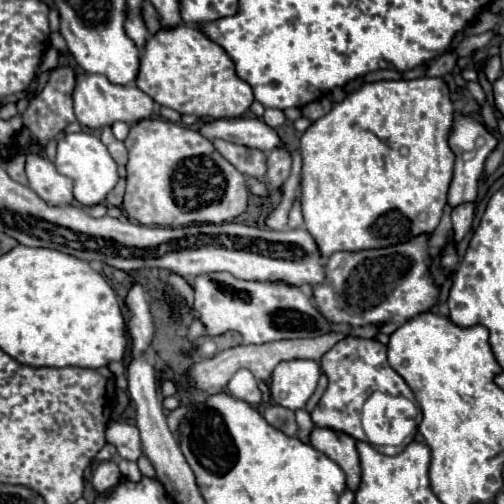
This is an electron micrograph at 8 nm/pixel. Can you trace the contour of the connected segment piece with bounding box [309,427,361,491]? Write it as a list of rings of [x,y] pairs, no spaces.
[[[313,427],[309,435],[309,443],[329,455],[347,477],[347,487],[351,491],[357,491],[359,479],[361,479],[361,467],[359,467],[359,455],[355,449],[355,439],[351,439],[347,433],[333,431],[327,427]]]

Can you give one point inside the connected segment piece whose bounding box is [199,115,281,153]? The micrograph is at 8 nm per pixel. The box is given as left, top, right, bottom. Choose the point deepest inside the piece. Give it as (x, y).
(249, 131)

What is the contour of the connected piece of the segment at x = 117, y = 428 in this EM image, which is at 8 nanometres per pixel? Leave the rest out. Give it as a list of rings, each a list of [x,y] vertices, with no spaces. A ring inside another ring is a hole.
[[[109,421],[107,431],[105,431],[105,439],[107,439],[107,443],[117,447],[119,457],[129,459],[129,461],[139,459],[141,443],[139,443],[139,431],[135,425],[123,425],[123,423]]]

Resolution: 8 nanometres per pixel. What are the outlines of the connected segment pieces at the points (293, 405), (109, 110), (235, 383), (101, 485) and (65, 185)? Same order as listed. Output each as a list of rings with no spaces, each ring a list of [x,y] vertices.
[[[311,359],[281,361],[273,371],[271,397],[275,403],[287,409],[303,409],[307,399],[313,395],[321,369]]]
[[[81,73],[75,77],[75,89],[73,89],[73,107],[75,117],[83,127],[89,129],[101,129],[105,125],[111,125],[115,121],[125,121],[129,125],[151,117],[153,113],[153,99],[139,91],[133,85],[115,85],[105,75],[91,75]]]
[[[239,369],[239,371],[231,377],[227,389],[229,389],[235,397],[245,399],[247,403],[261,405],[261,391],[259,391],[259,387],[257,387],[257,379],[255,379],[253,373],[247,371],[247,369]]]
[[[103,461],[93,471],[93,487],[95,487],[95,491],[109,491],[119,481],[121,481],[121,471],[119,471],[115,461]]]
[[[27,155],[25,173],[29,179],[29,187],[47,203],[63,205],[73,201],[73,183],[65,175],[61,175],[51,161],[41,155]]]

